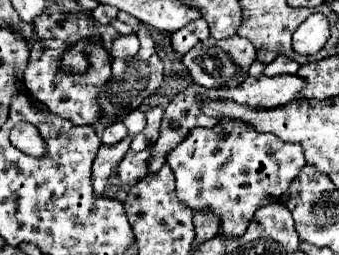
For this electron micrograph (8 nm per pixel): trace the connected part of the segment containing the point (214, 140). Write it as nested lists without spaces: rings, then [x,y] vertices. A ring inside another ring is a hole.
[[[219,123],[211,129],[201,129],[201,127],[193,129],[191,135],[177,149],[171,151],[169,167],[175,173],[179,201],[185,207],[191,207],[193,213],[211,211],[213,215],[219,215],[221,221],[219,235],[225,239],[237,239],[247,231],[247,223],[253,219],[259,207],[267,203],[275,203],[289,189],[291,181],[305,167],[305,157],[303,157],[303,149],[297,143],[287,143],[273,133],[255,131],[251,125],[223,129],[223,123]]]

